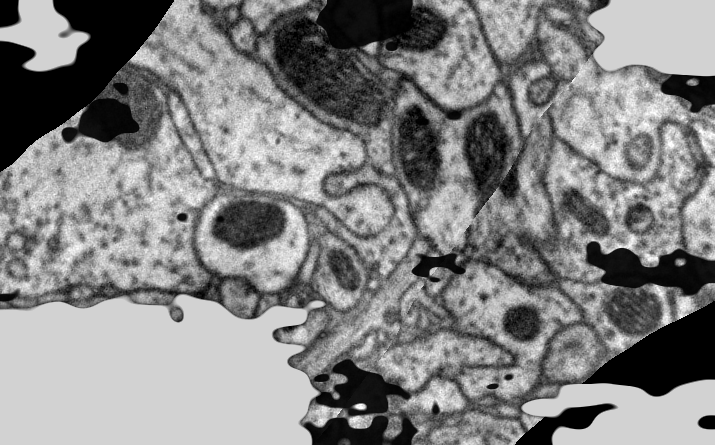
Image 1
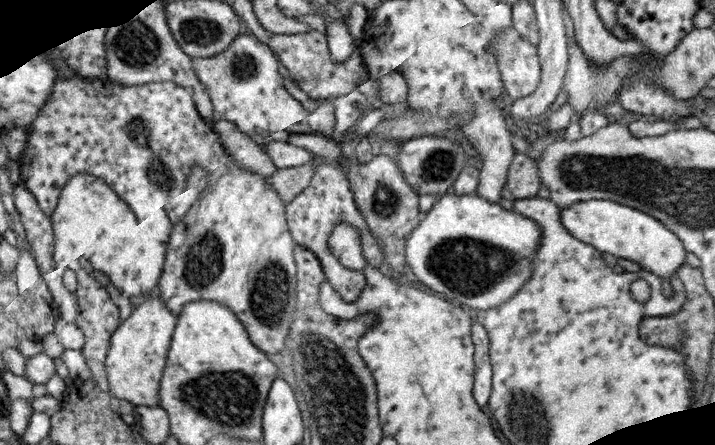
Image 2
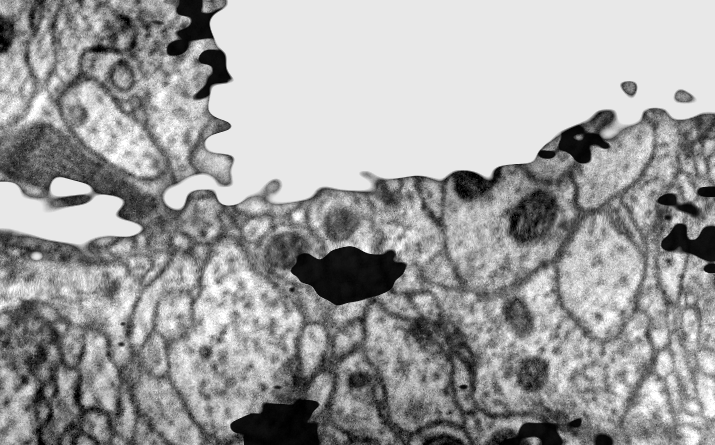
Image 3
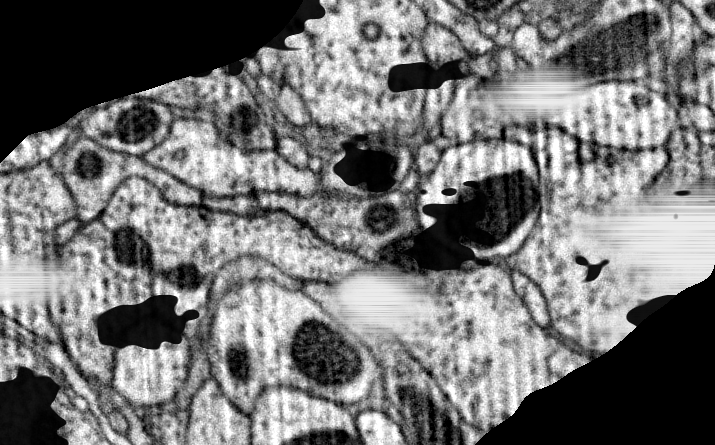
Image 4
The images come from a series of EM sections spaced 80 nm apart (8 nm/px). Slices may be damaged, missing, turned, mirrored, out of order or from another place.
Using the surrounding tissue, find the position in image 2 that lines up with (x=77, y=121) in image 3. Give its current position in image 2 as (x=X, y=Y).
(x=667, y=238)

